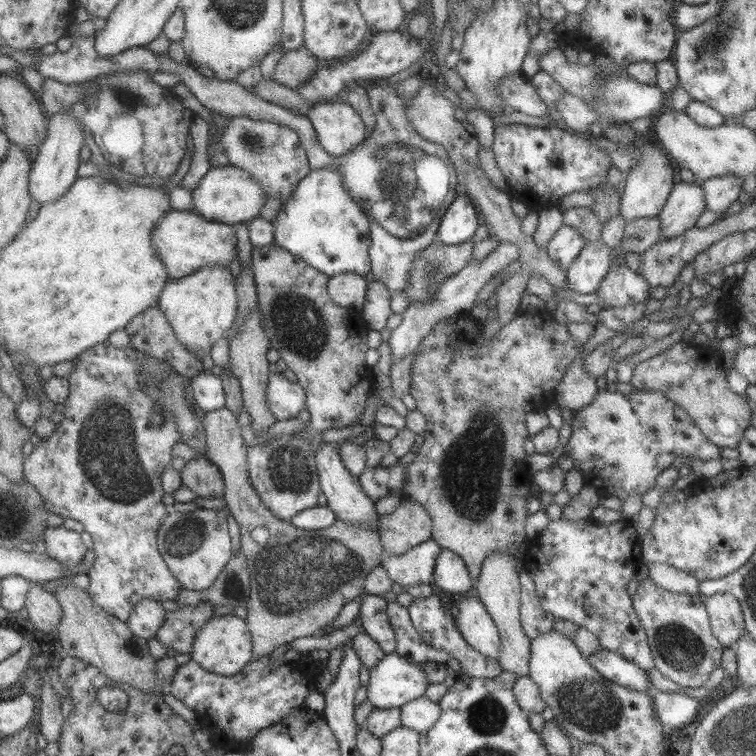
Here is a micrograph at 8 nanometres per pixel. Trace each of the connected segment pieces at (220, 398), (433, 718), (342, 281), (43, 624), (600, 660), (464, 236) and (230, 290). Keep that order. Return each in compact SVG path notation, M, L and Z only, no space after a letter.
M204 371L190 379L189 388L192 390L196 405L204 413L225 407L225 391L219 376Z
M420 697L406 702L400 708L401 725L422 733L430 730L440 718L442 709L438 702Z
M342 272L329 277L327 291L336 304L342 305L352 312L362 313L369 284L370 282L366 282L365 276L354 272Z
M32 582L26 595L25 606L28 618L38 630L52 632L63 617L63 608L54 593L42 589L42 583Z
M606 648L594 652L588 662L604 677L628 689L648 691L653 685L646 675L646 670Z
M460 190L444 213L437 240L447 245L462 244L473 238L482 221L473 200Z
M201 268L182 279L170 279L158 297L157 304L165 314L180 344L202 361L220 338L226 336L238 314L236 283L230 268Z

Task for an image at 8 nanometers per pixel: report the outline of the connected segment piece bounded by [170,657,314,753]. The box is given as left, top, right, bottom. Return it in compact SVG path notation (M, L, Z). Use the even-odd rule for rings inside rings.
M267 658L248 662L246 666L232 676L217 675L204 670L192 659L178 667L170 684L172 694L191 708L211 733L214 746L229 752L234 744L244 750L246 742L257 735L263 728L269 728L286 716L292 709L304 705L305 698L314 680L304 678L298 670L289 668L288 663L279 664L275 670L270 668ZM218 737L219 743L216 743Z

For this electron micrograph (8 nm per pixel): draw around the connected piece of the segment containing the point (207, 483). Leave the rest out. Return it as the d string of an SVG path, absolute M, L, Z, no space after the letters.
M198 457L186 462L179 473L182 484L198 496L212 498L225 494L222 473L218 466L207 457Z

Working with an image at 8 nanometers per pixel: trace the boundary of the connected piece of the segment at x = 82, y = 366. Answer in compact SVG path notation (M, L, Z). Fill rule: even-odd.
M108 340L85 350L78 358L68 379L69 396L63 412L64 419L56 424L54 434L42 439L40 446L25 458L23 474L42 495L48 514L58 514L64 519L82 523L84 531L91 536L95 561L87 572L91 583L86 591L98 606L126 623L138 601L148 597L176 601L179 590L183 588L159 552L157 541L158 529L171 512L162 502L165 490L161 476L164 469L171 465L172 448L181 443L180 434L172 413L152 401L142 389L138 367L146 366L144 376L156 380L168 380L176 371L165 361L138 351L131 345L118 349ZM152 413L162 415L162 428L150 426Z

